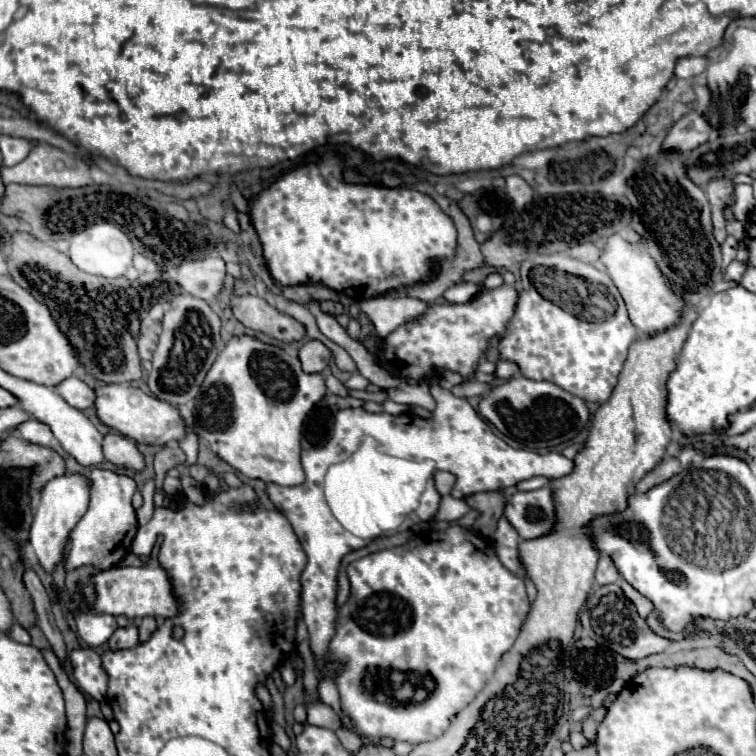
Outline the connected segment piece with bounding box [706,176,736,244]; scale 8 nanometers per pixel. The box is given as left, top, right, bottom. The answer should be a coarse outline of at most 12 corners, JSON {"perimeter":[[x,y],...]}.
{"perimeter":[[714,178],[706,186],[716,240],[726,238],[724,208],[734,204],[730,178]]}

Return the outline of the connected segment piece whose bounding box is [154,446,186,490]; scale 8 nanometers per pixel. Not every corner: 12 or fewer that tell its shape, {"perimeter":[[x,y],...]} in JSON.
{"perimeter":[[164,446],[156,458],[156,488],[168,470],[184,464],[180,446]]}

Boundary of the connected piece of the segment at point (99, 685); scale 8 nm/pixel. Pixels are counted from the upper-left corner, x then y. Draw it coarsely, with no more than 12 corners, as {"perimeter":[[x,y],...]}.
{"perimeter":[[92,648],[70,652],[72,674],[86,694],[102,702],[108,676]]}

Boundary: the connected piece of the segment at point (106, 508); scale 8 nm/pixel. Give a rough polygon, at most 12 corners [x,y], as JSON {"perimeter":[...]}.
{"perimeter":[[92,468],[66,572],[114,568],[138,530],[134,478]]}

